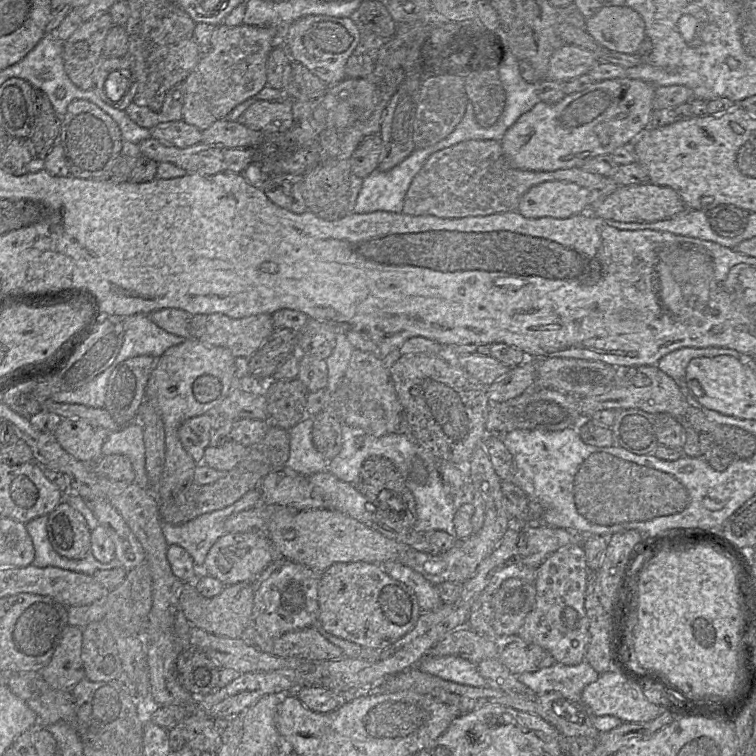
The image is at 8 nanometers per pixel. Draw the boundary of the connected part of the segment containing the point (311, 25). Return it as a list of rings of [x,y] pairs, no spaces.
[[[308,15],[294,21],[284,38],[291,59],[302,64],[326,86],[342,81],[345,65],[360,40],[360,27],[353,17],[336,18],[327,15]]]

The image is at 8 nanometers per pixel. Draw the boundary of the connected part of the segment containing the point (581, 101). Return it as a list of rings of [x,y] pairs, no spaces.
[[[618,78],[594,82],[581,92],[565,95],[556,103],[540,101],[521,115],[500,141],[509,164],[520,170],[555,171],[581,166],[593,157],[611,154],[617,147],[635,141],[648,127],[654,110],[655,86],[638,79]]]

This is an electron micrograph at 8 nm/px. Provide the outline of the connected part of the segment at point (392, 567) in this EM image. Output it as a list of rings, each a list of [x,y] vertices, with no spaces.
[[[387,561],[381,566],[393,579],[404,583],[414,591],[422,613],[436,610],[442,604],[436,585],[422,574],[399,561]]]

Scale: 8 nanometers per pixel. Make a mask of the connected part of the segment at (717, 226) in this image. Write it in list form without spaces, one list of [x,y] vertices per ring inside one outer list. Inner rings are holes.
[[[720,204],[706,211],[713,231],[727,238],[734,238],[745,230],[749,214],[749,211],[732,204]]]

